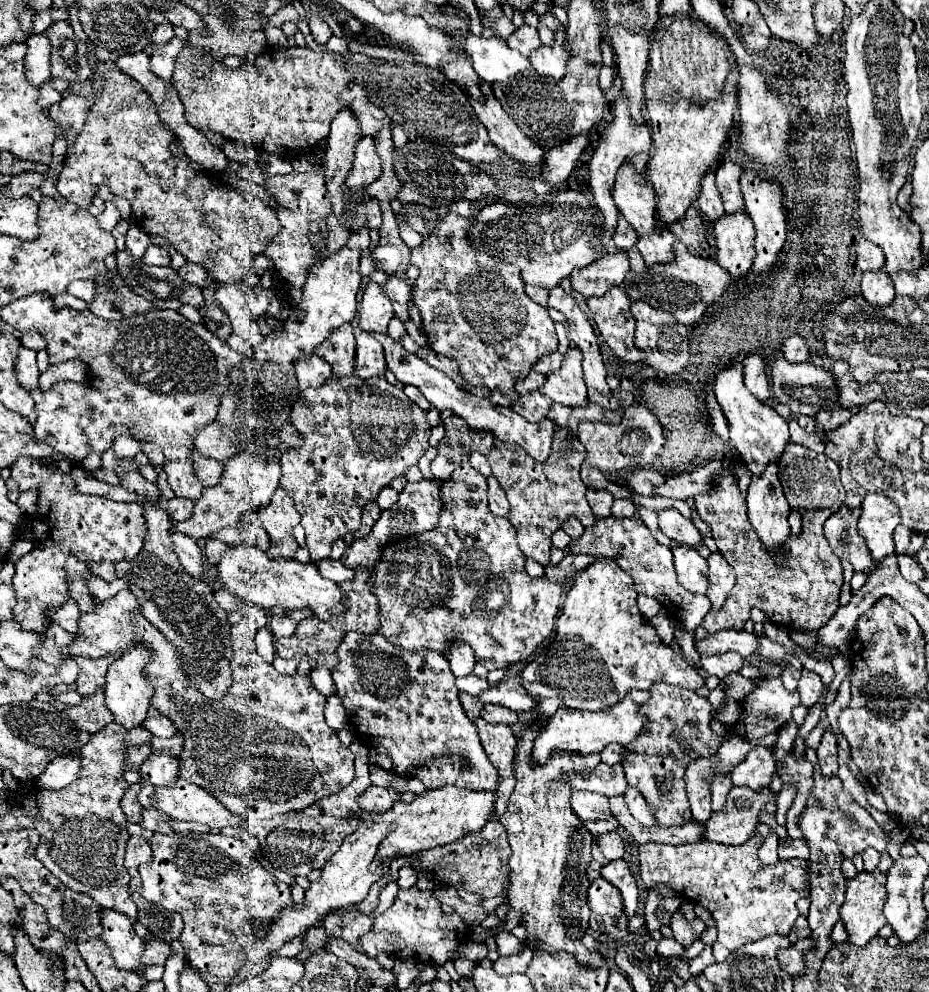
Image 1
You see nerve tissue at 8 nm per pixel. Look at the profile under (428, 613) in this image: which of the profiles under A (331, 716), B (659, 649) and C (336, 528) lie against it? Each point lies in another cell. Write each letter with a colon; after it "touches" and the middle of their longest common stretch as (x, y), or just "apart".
A: apart
B: touches (556, 617)
C: apart

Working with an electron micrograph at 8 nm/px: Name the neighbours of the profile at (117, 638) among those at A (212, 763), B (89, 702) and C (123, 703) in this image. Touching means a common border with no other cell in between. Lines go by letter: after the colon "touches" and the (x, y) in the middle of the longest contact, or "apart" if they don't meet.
A: touches (135, 625)
B: apart
C: touches (126, 649)

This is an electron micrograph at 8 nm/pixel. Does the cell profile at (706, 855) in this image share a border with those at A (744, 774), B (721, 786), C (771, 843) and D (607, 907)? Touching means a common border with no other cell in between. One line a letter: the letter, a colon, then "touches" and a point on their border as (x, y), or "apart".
A: apart
B: apart
C: touches (761, 860)
D: apart

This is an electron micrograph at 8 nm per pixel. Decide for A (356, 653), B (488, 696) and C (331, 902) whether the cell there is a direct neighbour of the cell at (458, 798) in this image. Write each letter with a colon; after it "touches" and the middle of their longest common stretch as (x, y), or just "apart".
A: touches (461, 787)
B: apart
C: touches (383, 838)

